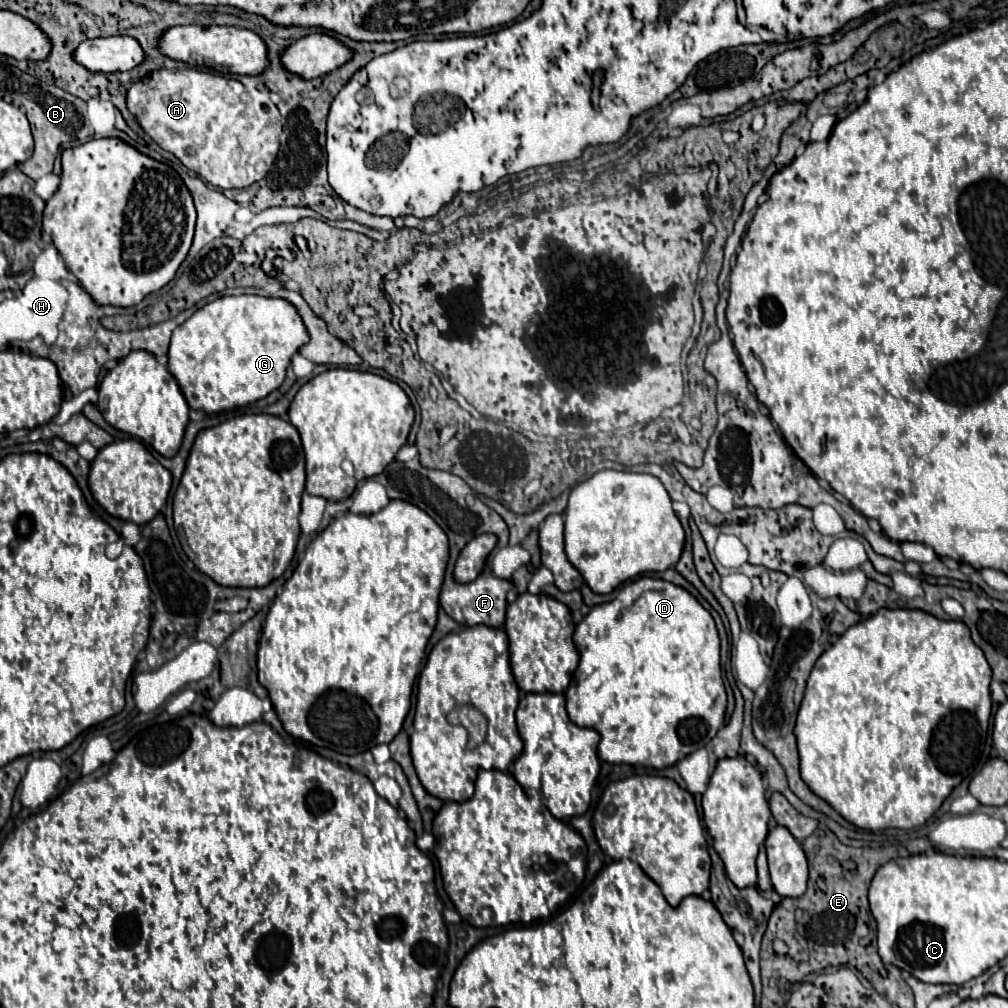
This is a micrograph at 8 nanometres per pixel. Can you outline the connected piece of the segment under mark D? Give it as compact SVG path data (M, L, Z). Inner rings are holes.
M653 577L627 583L613 601L591 609L575 627L573 643L581 659L565 691L567 713L575 725L591 727L601 735L597 753L603 761L665 769L717 735L727 705L719 665L719 633L709 611L683 587Z

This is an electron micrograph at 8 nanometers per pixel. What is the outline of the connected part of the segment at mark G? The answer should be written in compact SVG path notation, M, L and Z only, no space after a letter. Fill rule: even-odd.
M259 295L219 297L207 303L203 309L195 311L173 331L169 347L169 371L179 381L191 409L199 409L205 413L229 411L263 399L271 391L279 389L293 353L297 353L299 347L303 347L305 343L307 329L303 329L303 321L289 301Z

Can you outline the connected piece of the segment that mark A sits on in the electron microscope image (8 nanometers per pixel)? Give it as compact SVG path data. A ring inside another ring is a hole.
M159 69L151 71L143 79L131 83L125 95L129 113L139 121L143 131L165 151L173 153L187 169L195 171L203 181L219 189L245 189L261 181L271 169L277 151L283 125L279 121L279 109L271 101L269 93L247 89L237 79L227 79L223 73L199 69Z

